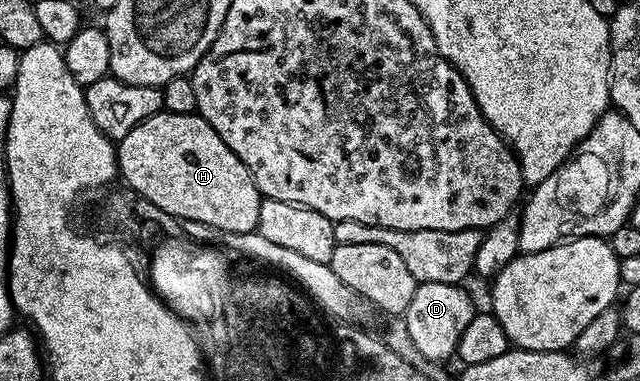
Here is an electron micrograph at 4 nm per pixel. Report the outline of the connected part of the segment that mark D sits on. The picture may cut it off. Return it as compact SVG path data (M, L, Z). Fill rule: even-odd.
M419 283L415 289L415 297L411 297L411 305L403 313L403 321L407 325L407 333L411 333L411 341L421 354L422 360L437 363L440 359L453 359L457 353L459 337L463 337L463 329L471 325L475 308L473 299L465 292L464 286L456 283Z

